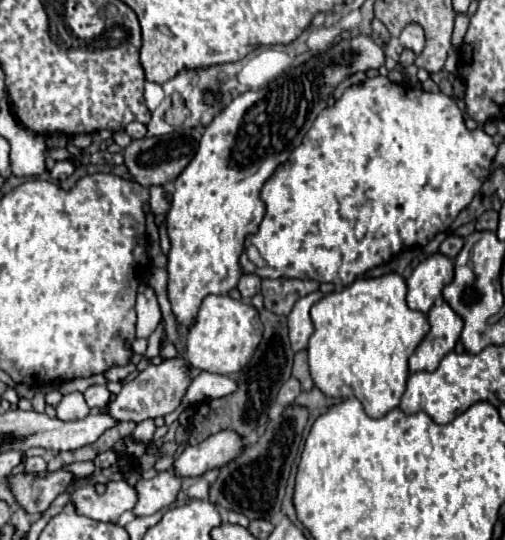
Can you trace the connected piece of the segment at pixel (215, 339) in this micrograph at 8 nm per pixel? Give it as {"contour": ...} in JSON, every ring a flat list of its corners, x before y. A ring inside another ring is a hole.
{"contour":[[208,295,196,321,188,327,186,335,186,361,190,367,216,373,216,375,236,375,252,359,258,343,262,341,262,321,258,311,244,303,236,301,230,295]]}

